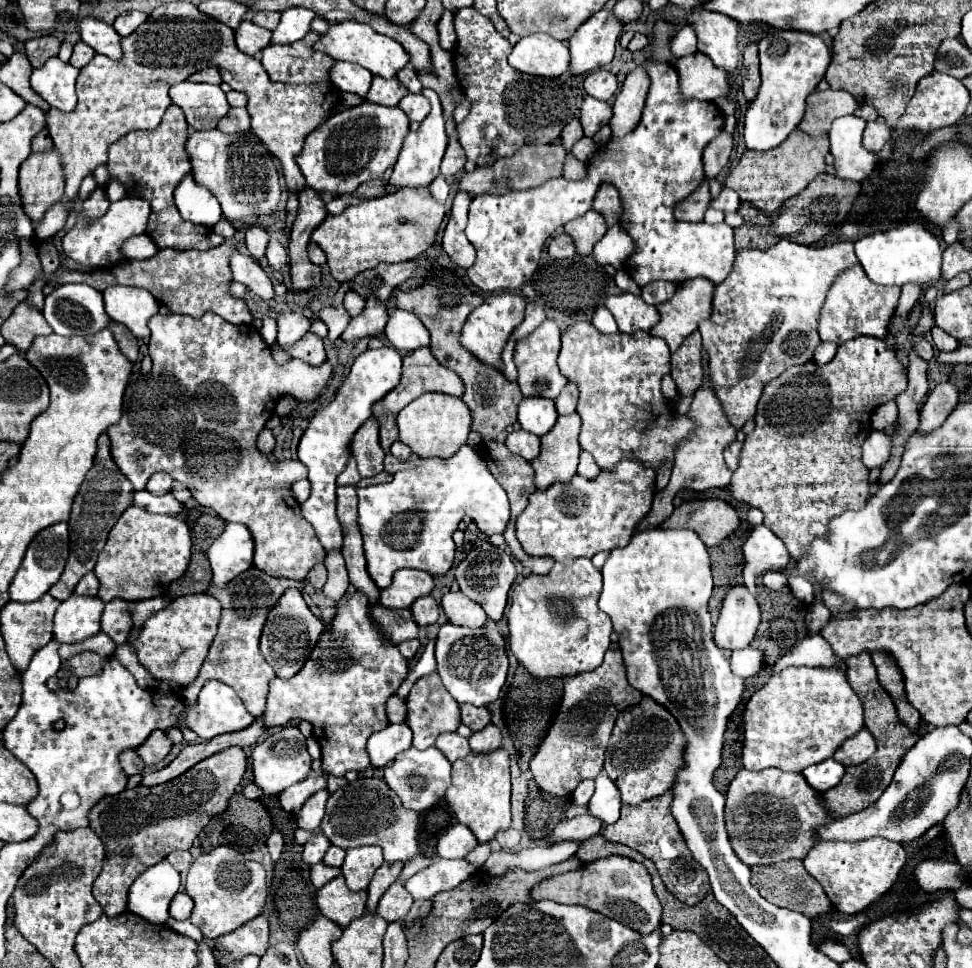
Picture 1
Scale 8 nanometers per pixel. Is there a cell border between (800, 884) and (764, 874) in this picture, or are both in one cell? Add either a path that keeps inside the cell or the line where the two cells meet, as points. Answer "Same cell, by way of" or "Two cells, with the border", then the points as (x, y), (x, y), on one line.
Same cell, by way of (781, 886)

